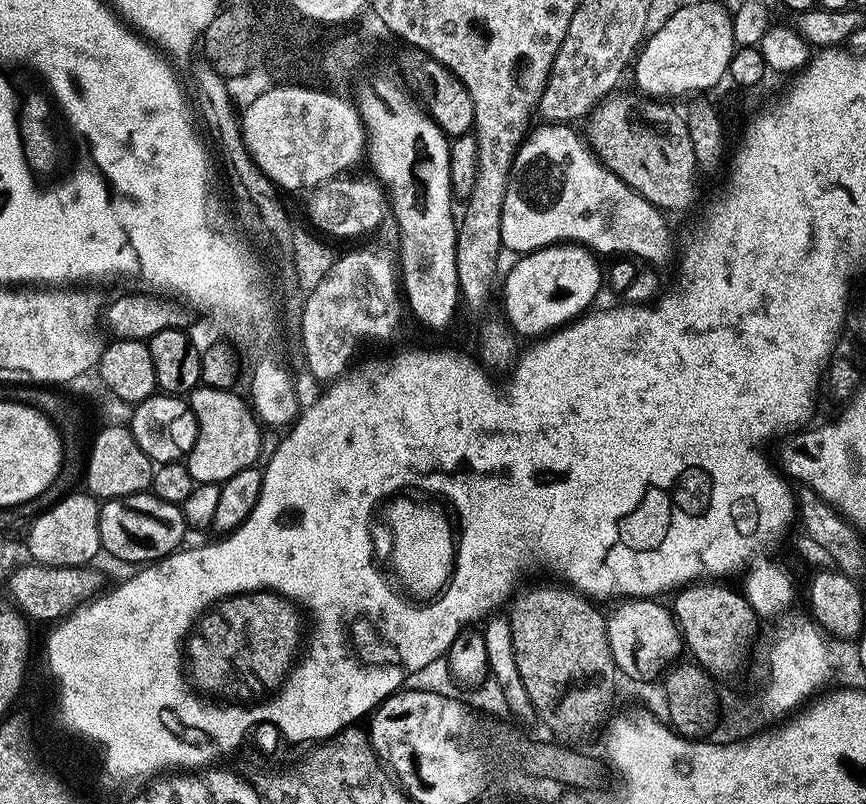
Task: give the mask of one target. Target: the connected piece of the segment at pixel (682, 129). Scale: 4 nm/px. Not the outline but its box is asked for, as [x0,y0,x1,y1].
[588,92,699,214]

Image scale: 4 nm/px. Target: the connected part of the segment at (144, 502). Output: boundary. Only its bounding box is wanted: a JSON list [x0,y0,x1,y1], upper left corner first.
[98,493,190,566]

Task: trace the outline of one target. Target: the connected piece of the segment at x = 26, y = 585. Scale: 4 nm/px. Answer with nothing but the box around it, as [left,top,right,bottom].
[6,562,107,625]

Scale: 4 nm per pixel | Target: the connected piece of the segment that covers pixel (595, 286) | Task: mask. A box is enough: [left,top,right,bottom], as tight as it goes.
[503,244,602,338]

